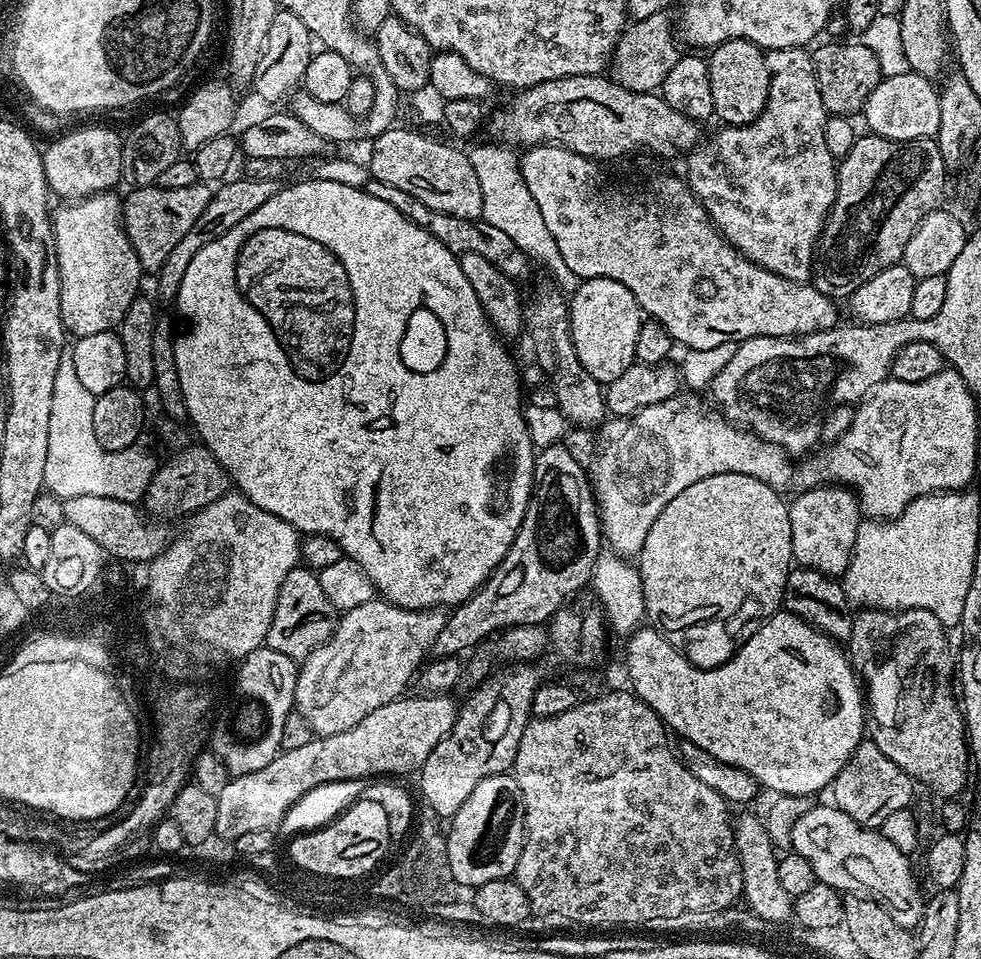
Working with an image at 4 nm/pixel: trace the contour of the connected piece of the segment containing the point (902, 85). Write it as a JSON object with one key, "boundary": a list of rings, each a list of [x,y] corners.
{"boundary":[[[914,71],[880,79],[862,109],[867,131],[887,140],[926,140],[940,136],[940,93],[931,79]]]}

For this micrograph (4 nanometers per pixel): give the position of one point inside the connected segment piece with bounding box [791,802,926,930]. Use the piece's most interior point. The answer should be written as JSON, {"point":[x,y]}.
{"point":[845,856]}

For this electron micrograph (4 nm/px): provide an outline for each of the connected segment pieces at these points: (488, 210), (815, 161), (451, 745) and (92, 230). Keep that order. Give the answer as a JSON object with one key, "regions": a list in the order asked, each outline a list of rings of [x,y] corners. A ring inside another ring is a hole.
{"regions":[[[[486,144],[470,148],[468,157],[474,168],[474,174],[478,177],[478,184],[482,189],[483,196],[483,221],[495,226],[502,233],[509,235],[515,244],[522,248],[529,257],[542,260],[543,264],[550,270],[551,279],[556,287],[566,296],[571,296],[578,290],[580,276],[566,266],[562,259],[562,254],[558,251],[558,246],[554,238],[550,235],[550,230],[543,221],[542,214],[539,213],[538,202],[531,197],[530,190],[526,187],[519,159],[511,152],[509,147],[501,144]]],[[[807,47],[803,48],[774,48],[767,53],[768,73],[770,74],[770,86],[768,87],[768,97],[766,106],[754,122],[743,124],[740,127],[724,126],[720,129],[713,140],[705,139],[696,145],[691,152],[687,153],[688,176],[686,183],[692,189],[700,205],[708,211],[708,217],[712,219],[716,229],[723,234],[734,247],[745,256],[750,262],[770,270],[787,280],[807,281],[812,274],[812,257],[816,254],[816,243],[820,237],[820,232],[828,220],[828,214],[832,210],[832,203],[836,201],[836,169],[838,167],[837,157],[826,150],[826,122],[829,112],[825,110],[822,102],[822,94],[818,90],[818,78],[814,74],[814,62],[812,61],[811,51]]],[[[520,662],[515,665],[516,668],[509,676],[498,676],[492,674],[484,681],[479,688],[467,697],[468,700],[456,713],[456,721],[446,738],[430,750],[426,762],[419,768],[418,777],[420,776],[420,792],[424,795],[424,800],[444,818],[450,818],[470,798],[470,790],[482,782],[482,778],[491,776],[505,775],[515,765],[516,755],[518,754],[518,742],[524,733],[524,727],[527,726],[532,716],[532,699],[534,690],[542,683],[540,672],[528,662]]],[[[115,191],[99,192],[84,200],[65,203],[64,208],[55,209],[52,218],[56,257],[60,267],[60,305],[62,306],[62,322],[73,337],[86,334],[102,334],[111,332],[117,327],[126,314],[130,302],[141,291],[140,276],[142,269],[138,262],[138,254],[124,232],[122,223],[122,200]]]]}

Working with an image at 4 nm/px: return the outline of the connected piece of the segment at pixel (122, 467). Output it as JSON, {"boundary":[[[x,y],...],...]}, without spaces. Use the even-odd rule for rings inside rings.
{"boundary":[[[64,353],[55,370],[53,401],[50,404],[49,447],[46,449],[43,475],[45,489],[62,500],[93,494],[137,503],[143,499],[152,481],[158,460],[143,444],[135,444],[118,452],[102,450],[92,429],[95,401],[96,396],[90,394],[90,390],[79,381],[71,353]]]}

